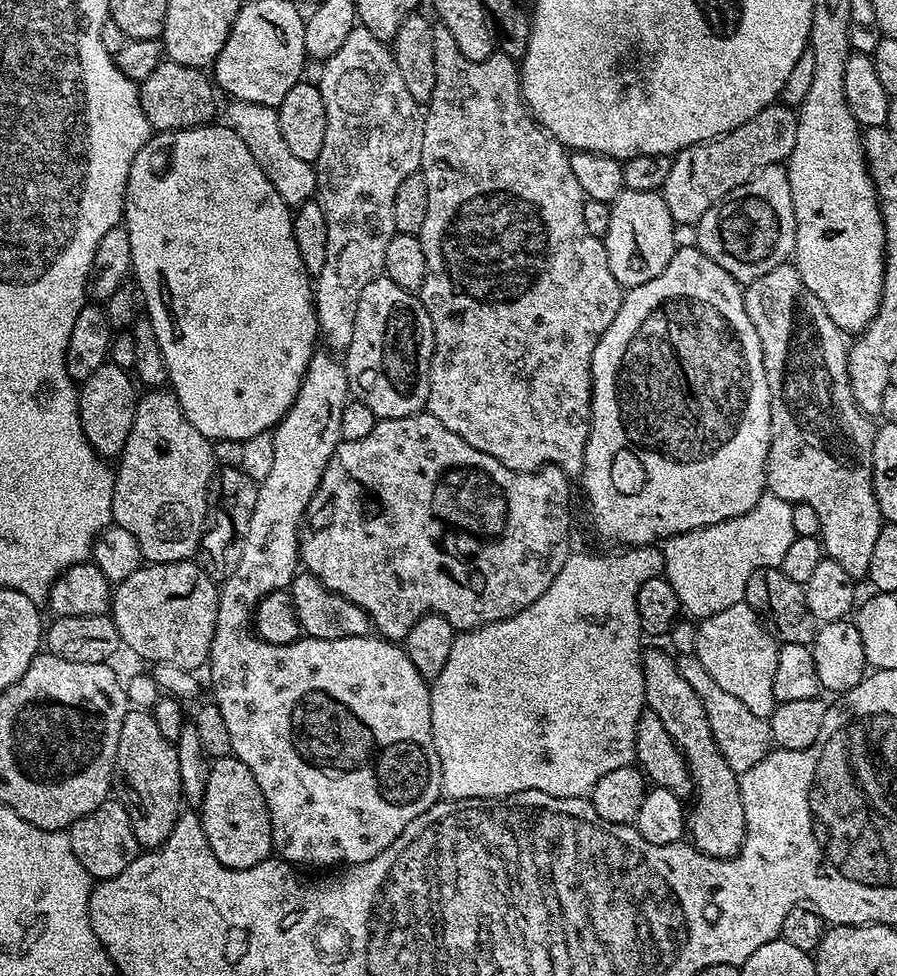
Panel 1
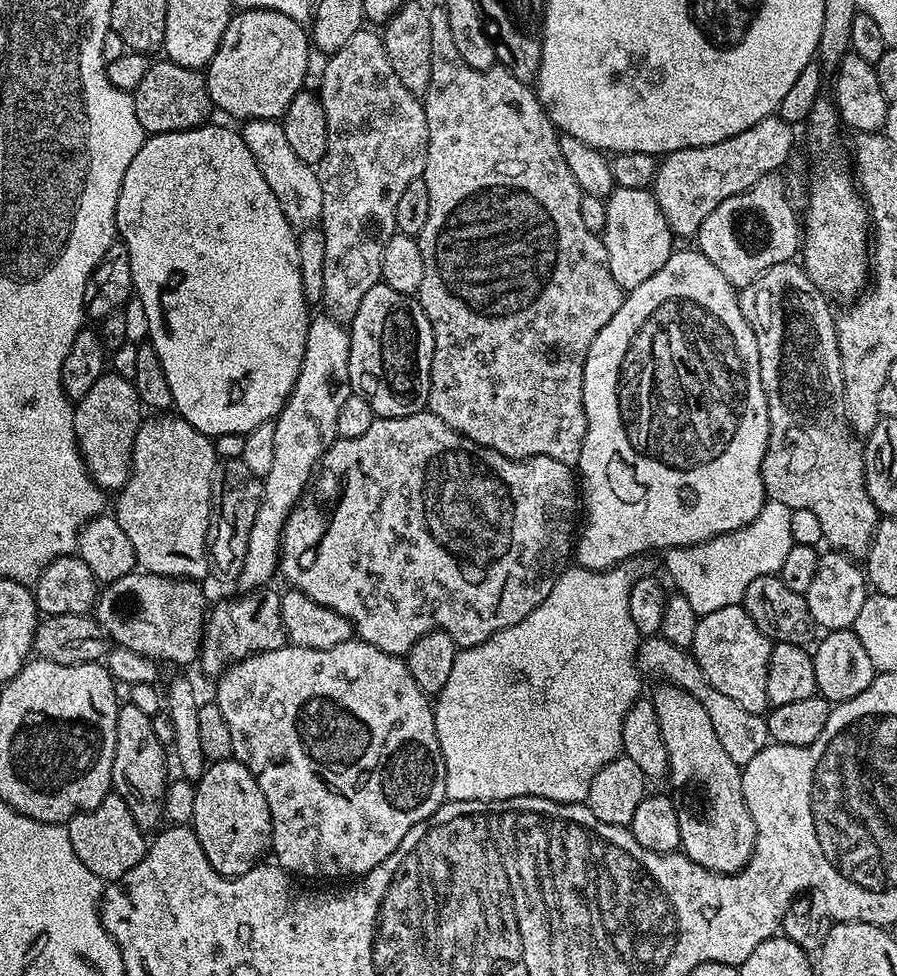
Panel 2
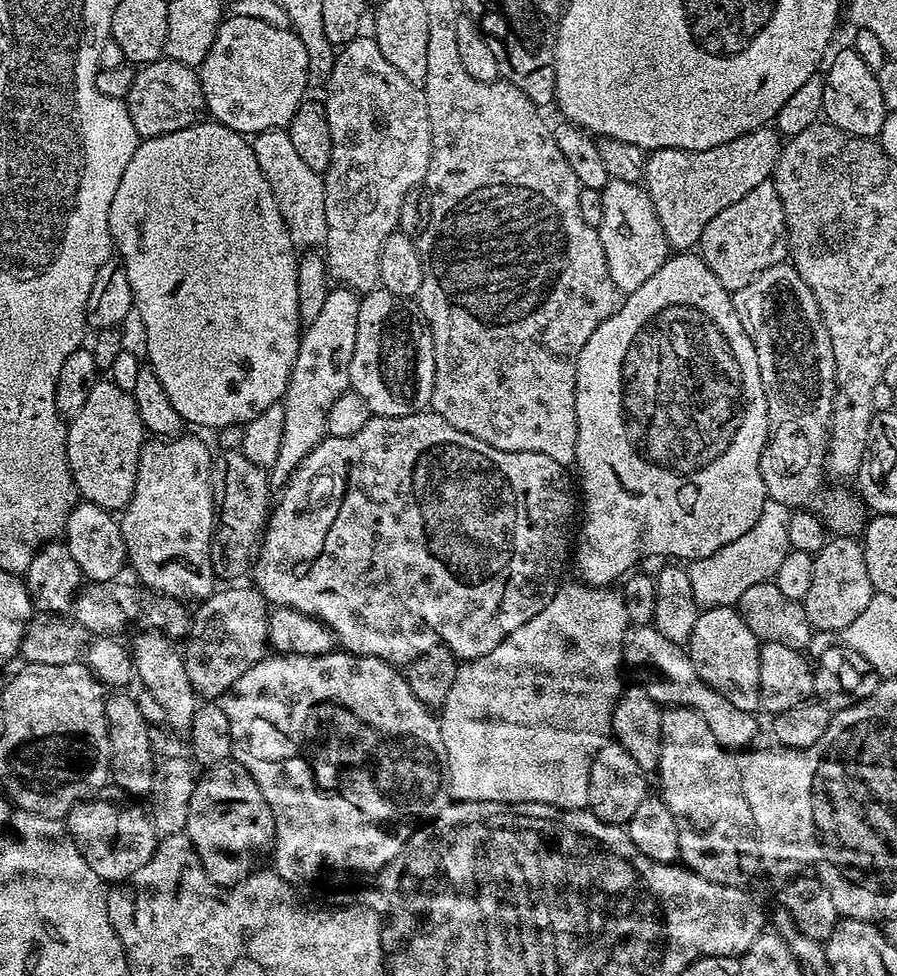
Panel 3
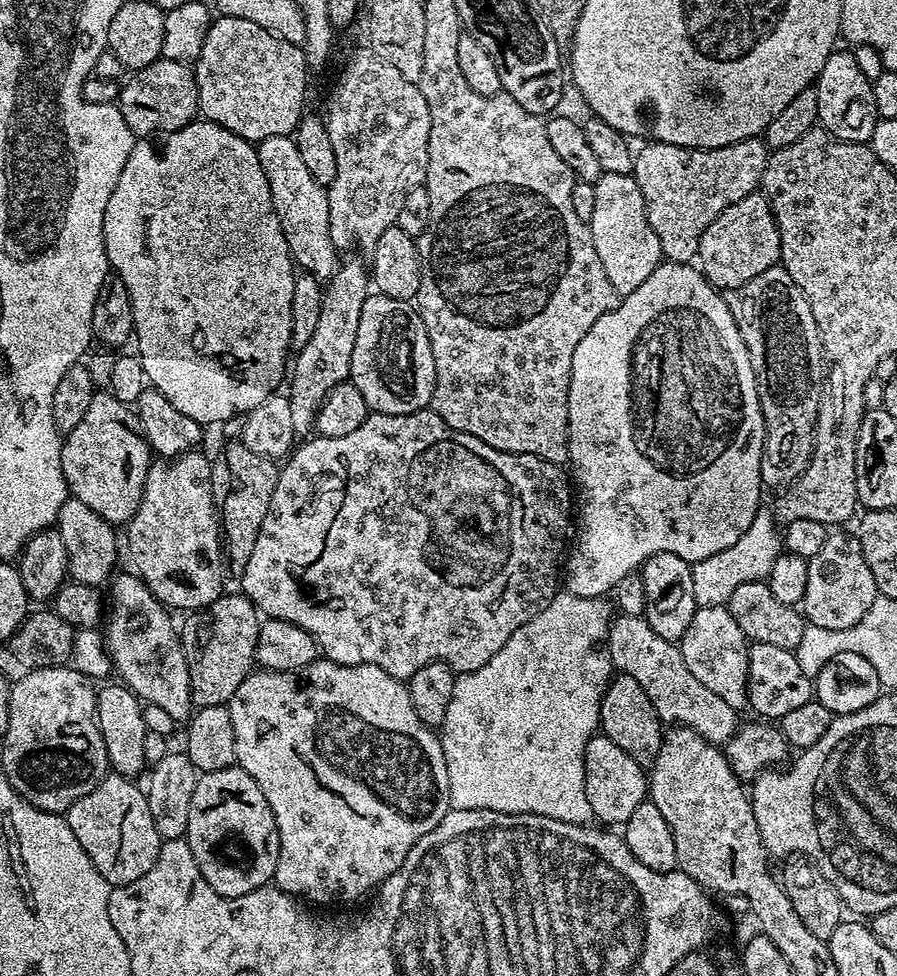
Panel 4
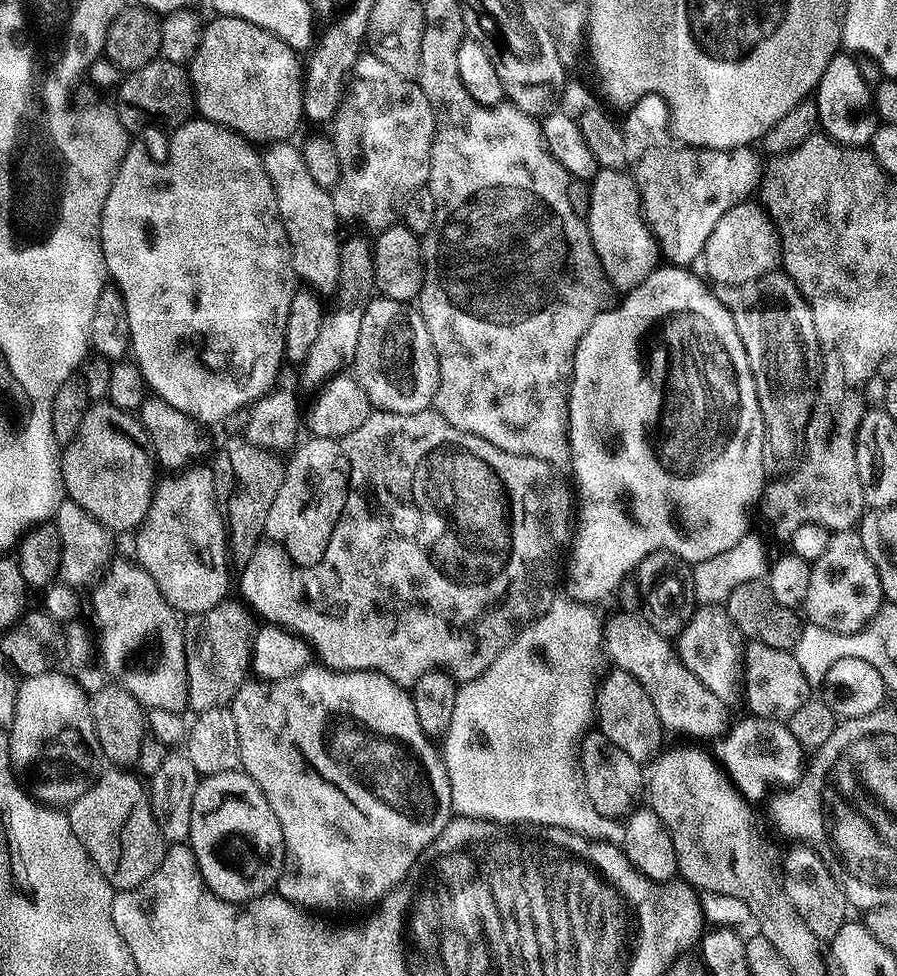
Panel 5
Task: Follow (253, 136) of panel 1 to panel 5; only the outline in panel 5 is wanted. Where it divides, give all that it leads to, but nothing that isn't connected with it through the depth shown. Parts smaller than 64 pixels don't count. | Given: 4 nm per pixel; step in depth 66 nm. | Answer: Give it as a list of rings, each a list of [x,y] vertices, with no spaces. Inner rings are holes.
[[[277,142],[267,145],[262,152],[264,158],[264,169],[270,178],[270,182],[274,186],[274,194],[278,202],[278,214],[280,221],[284,223],[284,229],[288,235],[288,241],[292,247],[292,265],[296,271],[297,277],[301,281],[304,280],[309,289],[315,290],[317,293],[324,294],[324,291],[335,289],[336,279],[338,278],[338,262],[340,261],[341,237],[336,237],[336,227],[338,221],[336,219],[336,211],[334,210],[334,202],[329,189],[318,186],[318,182],[314,182],[314,178],[310,178],[310,174],[306,171],[306,162],[302,162],[302,154],[299,147],[292,142]]]

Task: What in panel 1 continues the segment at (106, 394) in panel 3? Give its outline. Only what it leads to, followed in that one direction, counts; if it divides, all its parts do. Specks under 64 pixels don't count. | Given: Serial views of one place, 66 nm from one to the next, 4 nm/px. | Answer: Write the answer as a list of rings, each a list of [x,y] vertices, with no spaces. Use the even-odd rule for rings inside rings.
[[[111,362],[98,366],[98,370],[94,370],[94,374],[90,374],[90,378],[86,378],[79,385],[82,430],[90,446],[99,456],[119,457],[121,450],[126,446],[126,438],[130,434],[130,426],[134,426],[136,413],[138,391],[136,392],[135,387],[137,388],[137,385],[133,377],[125,369]]]

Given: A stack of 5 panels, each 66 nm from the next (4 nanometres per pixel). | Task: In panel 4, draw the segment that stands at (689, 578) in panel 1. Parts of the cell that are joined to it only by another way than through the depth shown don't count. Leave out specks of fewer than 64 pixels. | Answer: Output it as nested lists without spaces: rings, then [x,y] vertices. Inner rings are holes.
[[[761,506],[756,512],[754,522],[734,542],[734,546],[726,546],[726,550],[718,550],[718,554],[710,554],[710,558],[702,558],[692,564],[694,578],[694,598],[702,608],[727,605],[730,594],[738,590],[738,586],[746,586],[746,582],[755,580],[767,581],[770,566],[774,566],[774,558],[778,558],[782,551],[782,532],[773,509]]]

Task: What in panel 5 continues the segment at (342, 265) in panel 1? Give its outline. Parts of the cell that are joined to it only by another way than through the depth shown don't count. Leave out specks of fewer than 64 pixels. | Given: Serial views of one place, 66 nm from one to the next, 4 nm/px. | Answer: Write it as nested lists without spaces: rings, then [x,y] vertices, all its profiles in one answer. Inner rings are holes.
[[[361,55],[350,73],[344,99],[330,121],[330,135],[338,150],[340,177],[331,189],[337,221],[361,224],[372,234],[379,234],[394,223],[408,195],[425,187],[430,174],[430,150],[436,123],[430,102],[415,79],[397,74],[376,56]]]

